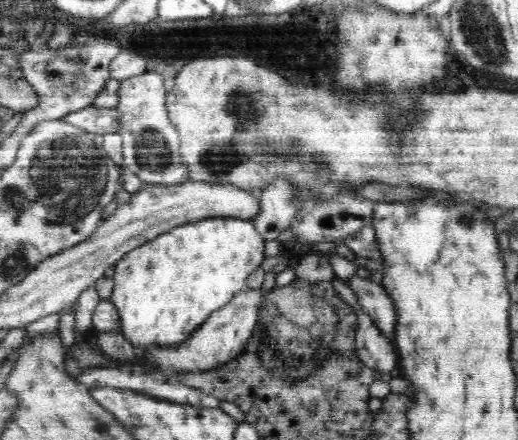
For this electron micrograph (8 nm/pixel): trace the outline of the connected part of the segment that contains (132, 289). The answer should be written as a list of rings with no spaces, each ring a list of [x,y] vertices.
[[[209,217],[179,227],[173,228],[170,232],[165,232],[157,236],[154,240],[143,244],[141,247],[135,248],[133,251],[119,260],[115,266],[115,274],[112,276],[114,280],[113,294],[110,302],[115,305],[119,315],[120,333],[134,344],[136,348],[149,346],[166,346],[173,348],[180,344],[183,339],[187,339],[197,328],[201,326],[216,310],[225,307],[239,292],[245,291],[247,287],[247,278],[253,271],[261,268],[262,262],[266,259],[265,240],[261,234],[257,232],[256,225],[251,220],[238,219],[237,217]]]

